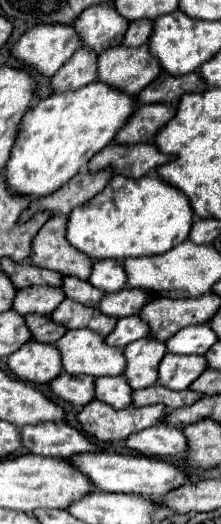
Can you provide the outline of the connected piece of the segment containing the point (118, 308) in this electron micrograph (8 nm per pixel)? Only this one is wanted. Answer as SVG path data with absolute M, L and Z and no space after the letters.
M123 288L119 292L113 294L105 294L105 298L101 298L99 310L105 316L113 316L113 318L125 318L125 316L133 316L141 310L143 304L147 304L149 300L153 300L155 296L145 292L145 290L133 290L133 288Z

